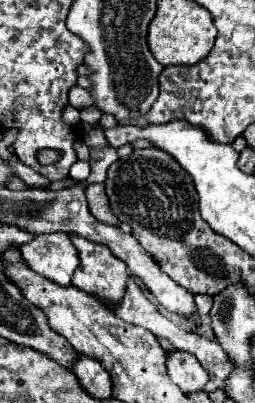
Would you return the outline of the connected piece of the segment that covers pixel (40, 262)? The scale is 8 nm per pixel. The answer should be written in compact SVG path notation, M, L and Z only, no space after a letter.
M60 232L36 236L32 242L20 248L20 254L36 274L62 286L70 284L72 274L80 264L70 236L64 236Z

